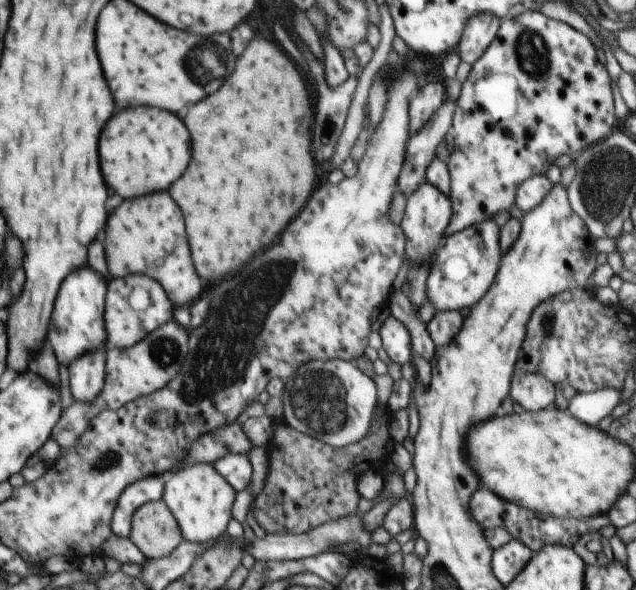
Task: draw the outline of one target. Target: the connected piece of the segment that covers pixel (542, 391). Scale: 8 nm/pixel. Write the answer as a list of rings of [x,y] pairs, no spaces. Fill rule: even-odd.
[[[515,372],[511,398],[525,410],[543,410],[555,400],[555,384],[546,376],[532,372]]]

